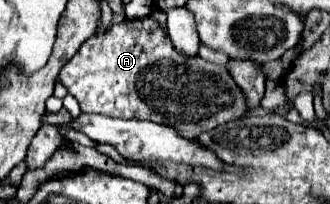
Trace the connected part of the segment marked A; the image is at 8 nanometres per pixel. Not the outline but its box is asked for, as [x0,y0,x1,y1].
[59,20,245,136]

